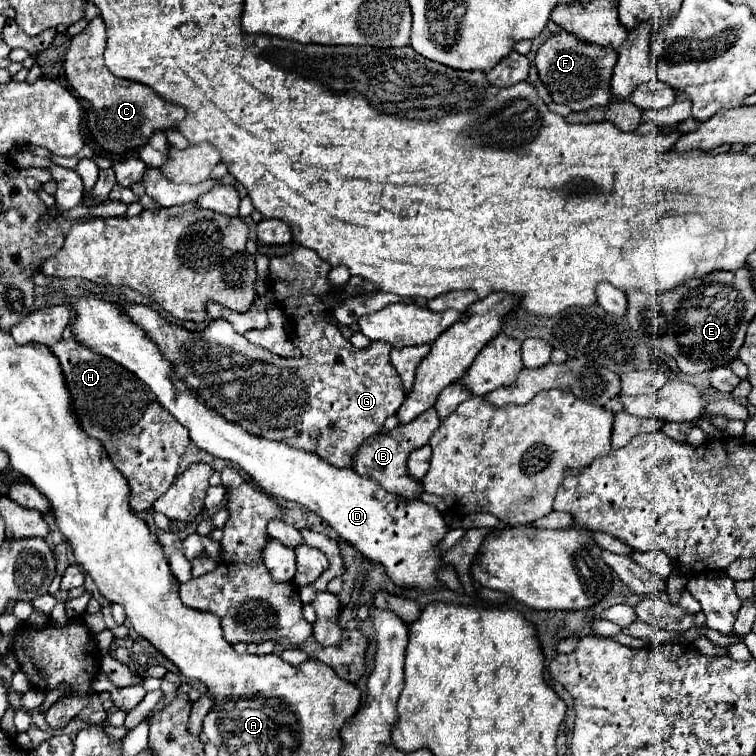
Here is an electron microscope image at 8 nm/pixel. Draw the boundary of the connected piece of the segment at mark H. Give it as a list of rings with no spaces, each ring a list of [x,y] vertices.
[[[74,338],[60,340],[50,348],[50,352],[62,366],[66,386],[70,388],[74,414],[82,430],[102,442],[110,460],[126,478],[130,488],[130,510],[150,510],[154,500],[158,500],[172,486],[178,474],[180,458],[190,444],[188,430],[178,424],[174,416],[166,412],[166,408],[162,408],[152,390],[138,380],[138,376],[114,360],[92,352]]]

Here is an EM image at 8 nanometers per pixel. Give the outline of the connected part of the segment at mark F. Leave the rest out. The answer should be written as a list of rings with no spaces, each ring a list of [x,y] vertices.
[[[566,30],[550,36],[536,54],[536,68],[542,84],[548,88],[556,104],[566,104],[570,110],[588,110],[594,106],[606,106],[610,96],[610,76],[616,64],[616,52],[612,48],[594,48],[594,44],[578,44]]]

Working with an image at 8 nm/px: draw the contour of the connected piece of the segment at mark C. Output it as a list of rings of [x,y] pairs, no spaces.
[[[98,16],[86,26],[82,34],[72,38],[68,52],[64,56],[64,76],[68,80],[70,90],[86,102],[84,136],[88,146],[94,148],[94,154],[98,156],[120,160],[134,154],[138,148],[146,146],[154,132],[166,132],[176,128],[182,116],[186,116],[186,110],[178,104],[162,102],[162,98],[154,94],[150,86],[110,74],[110,70],[104,68],[102,60],[104,46],[106,26],[104,20]]]

